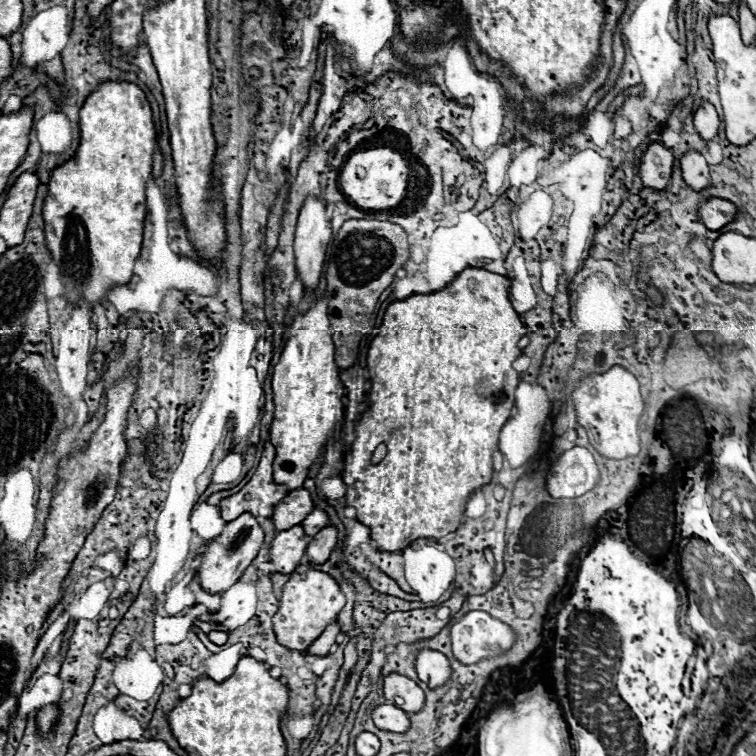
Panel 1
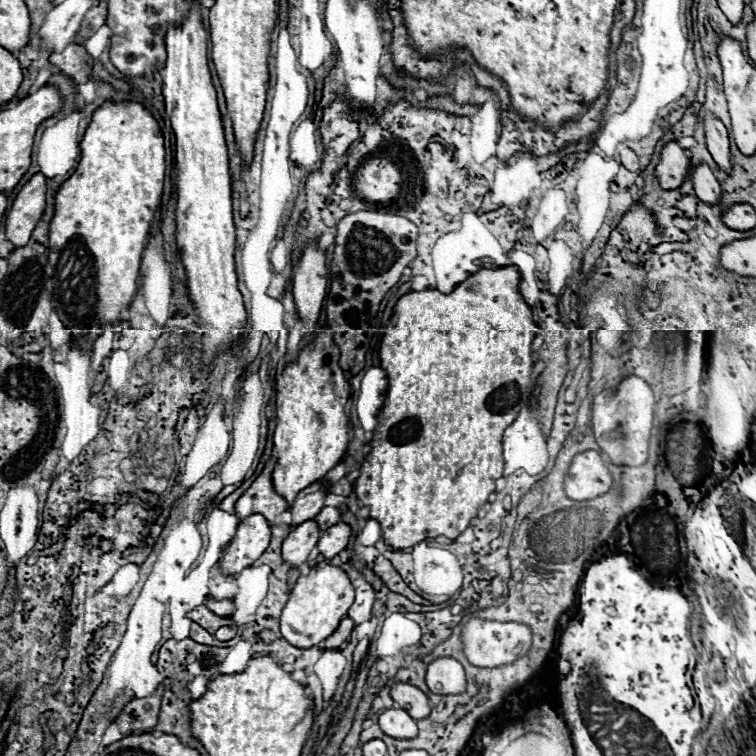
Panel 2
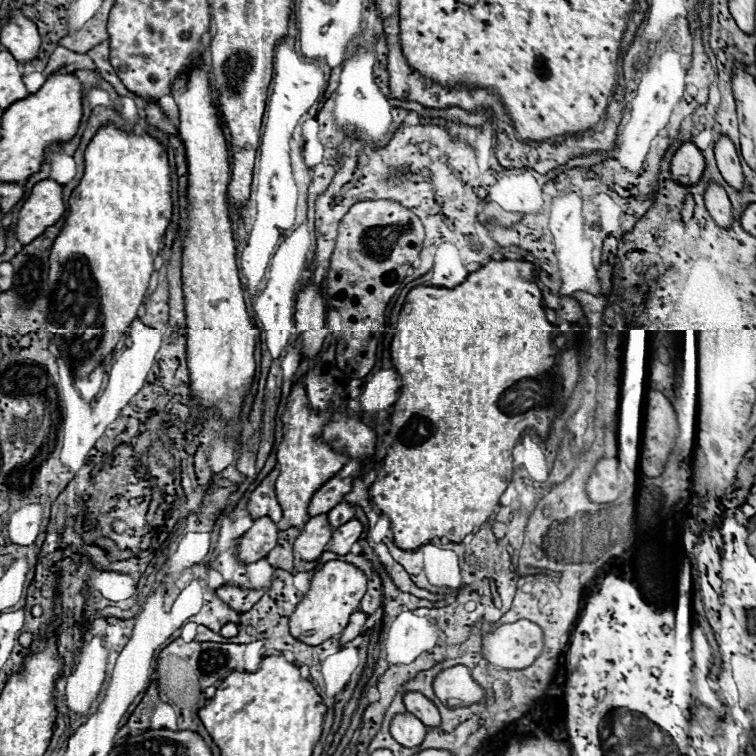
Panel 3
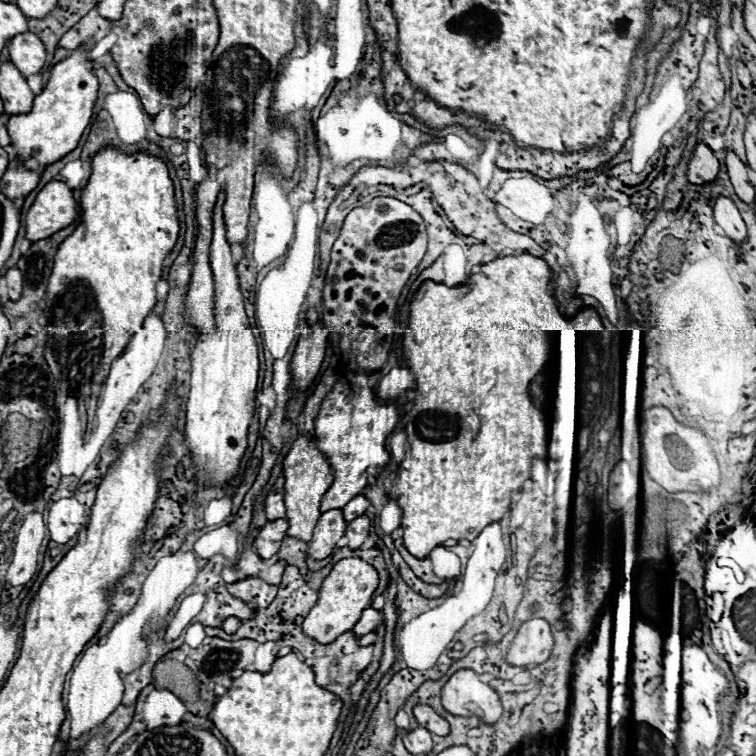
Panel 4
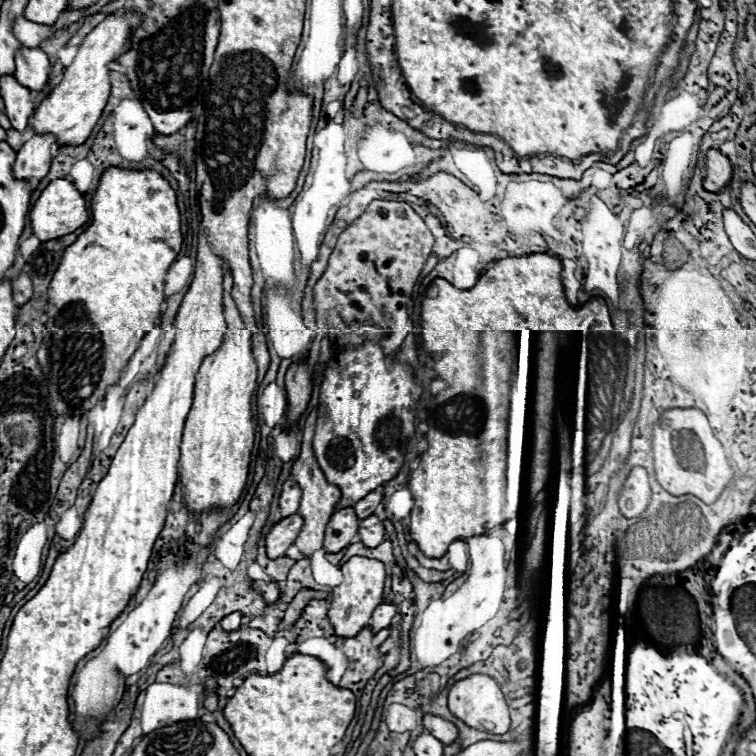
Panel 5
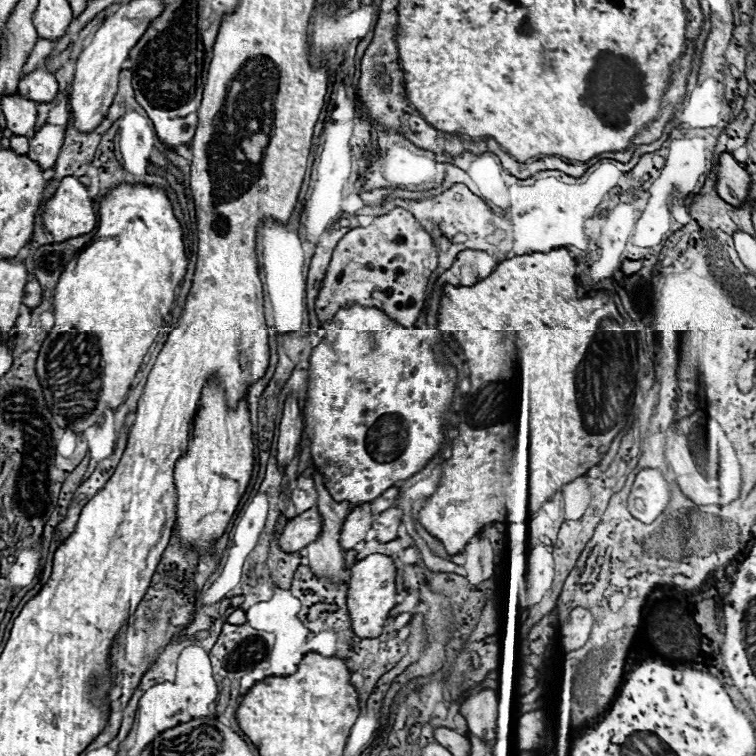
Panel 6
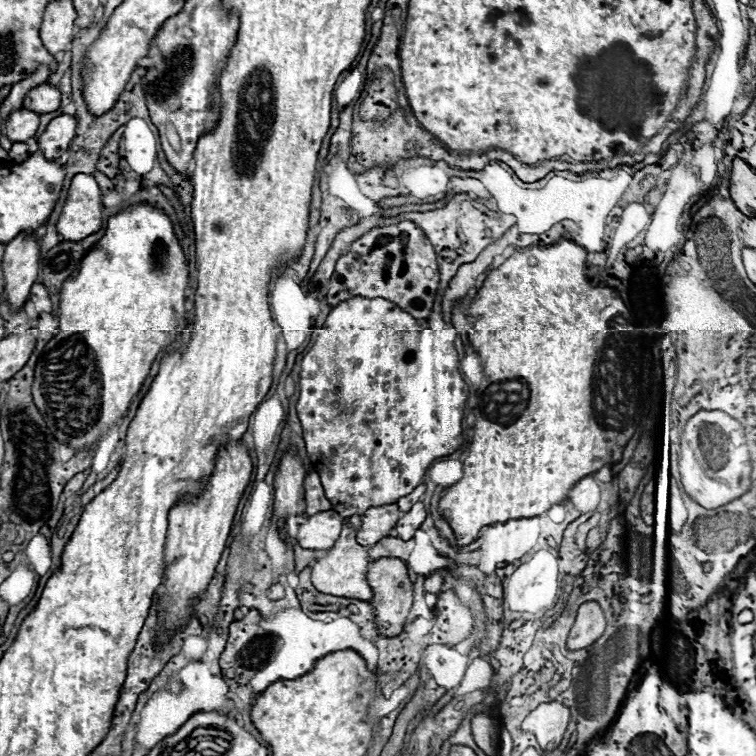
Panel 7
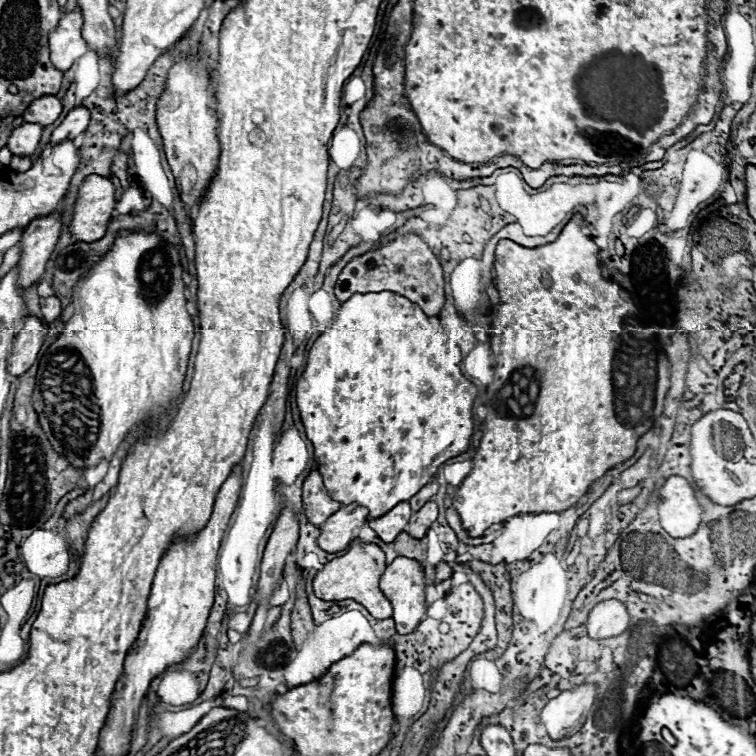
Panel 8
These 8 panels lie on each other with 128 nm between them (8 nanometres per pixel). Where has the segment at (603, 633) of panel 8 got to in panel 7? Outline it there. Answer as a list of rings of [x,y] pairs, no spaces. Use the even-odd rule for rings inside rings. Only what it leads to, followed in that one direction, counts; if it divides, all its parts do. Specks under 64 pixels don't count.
[[[584,602],[578,608],[576,622],[568,634],[566,646],[570,650],[580,650],[594,644],[594,640],[604,632],[604,626],[606,626],[606,620],[604,620],[602,608],[596,602]]]

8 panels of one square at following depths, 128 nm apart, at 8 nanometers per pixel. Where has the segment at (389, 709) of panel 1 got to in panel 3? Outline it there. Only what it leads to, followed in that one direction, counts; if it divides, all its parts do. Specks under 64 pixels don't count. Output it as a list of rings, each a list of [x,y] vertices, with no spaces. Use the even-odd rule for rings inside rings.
[[[406,712],[406,714],[396,714],[390,720],[390,734],[402,746],[412,748],[412,746],[422,744],[424,736],[426,736],[426,728],[424,728],[424,724],[416,716]]]

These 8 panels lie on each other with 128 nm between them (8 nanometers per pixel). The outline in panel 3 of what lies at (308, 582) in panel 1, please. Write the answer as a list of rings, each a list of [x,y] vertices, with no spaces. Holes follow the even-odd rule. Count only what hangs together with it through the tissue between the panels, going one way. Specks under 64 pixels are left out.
[[[342,560],[324,562],[314,572],[310,590],[306,592],[302,602],[296,606],[296,610],[288,618],[290,634],[308,646],[318,646],[326,642],[328,638],[338,636],[344,630],[344,626],[348,624],[350,614],[358,610],[360,600],[366,594],[366,584],[368,584],[368,578],[356,566],[342,562]]]

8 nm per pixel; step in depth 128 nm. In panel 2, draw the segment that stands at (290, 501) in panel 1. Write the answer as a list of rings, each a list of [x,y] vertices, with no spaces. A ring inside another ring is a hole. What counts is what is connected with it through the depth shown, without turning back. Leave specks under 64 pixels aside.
[[[312,484],[298,492],[294,504],[290,506],[292,514],[292,528],[302,524],[302,520],[312,520],[322,508],[324,508],[324,498],[326,498],[326,486],[324,484]]]

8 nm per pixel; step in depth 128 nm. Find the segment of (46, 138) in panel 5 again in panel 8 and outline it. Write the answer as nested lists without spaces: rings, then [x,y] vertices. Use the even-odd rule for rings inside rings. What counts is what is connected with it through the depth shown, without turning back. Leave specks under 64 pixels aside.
[[[84,106],[70,110],[68,116],[62,120],[62,124],[52,132],[50,144],[56,146],[64,140],[74,140],[76,136],[80,136],[88,128],[88,122],[90,122],[90,112]]]

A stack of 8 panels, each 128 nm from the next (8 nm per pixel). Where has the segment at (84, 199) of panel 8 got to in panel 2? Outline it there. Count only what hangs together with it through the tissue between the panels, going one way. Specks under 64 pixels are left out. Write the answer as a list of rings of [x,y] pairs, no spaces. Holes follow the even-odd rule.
[[[40,172],[22,186],[10,212],[6,214],[6,238],[14,246],[24,246],[46,206],[46,176]]]

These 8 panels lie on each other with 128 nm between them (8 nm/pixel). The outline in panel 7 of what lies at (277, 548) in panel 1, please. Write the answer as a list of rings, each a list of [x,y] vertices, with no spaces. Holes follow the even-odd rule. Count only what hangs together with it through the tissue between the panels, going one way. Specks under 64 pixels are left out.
[[[384,504],[366,510],[362,516],[362,526],[356,530],[356,542],[362,546],[372,546],[374,542],[382,540],[396,524],[400,514],[402,512],[396,508],[396,504]]]

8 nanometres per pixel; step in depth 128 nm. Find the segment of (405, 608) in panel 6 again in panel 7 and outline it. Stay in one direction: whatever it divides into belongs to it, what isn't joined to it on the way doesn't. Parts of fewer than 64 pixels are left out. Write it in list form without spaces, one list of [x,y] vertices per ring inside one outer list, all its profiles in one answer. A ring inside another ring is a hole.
[[[441,572],[431,574],[424,582],[424,590],[427,593],[439,593],[443,584]]]

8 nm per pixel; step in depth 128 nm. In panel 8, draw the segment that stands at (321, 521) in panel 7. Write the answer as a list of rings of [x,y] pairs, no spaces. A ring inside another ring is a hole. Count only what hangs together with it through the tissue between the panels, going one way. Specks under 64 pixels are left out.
[[[344,506],[320,526],[320,536],[316,542],[326,552],[340,552],[356,538],[356,530],[364,522],[366,522],[364,508]]]

